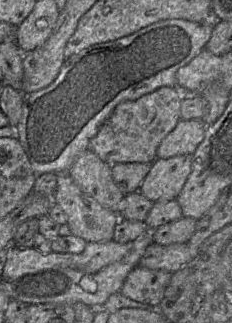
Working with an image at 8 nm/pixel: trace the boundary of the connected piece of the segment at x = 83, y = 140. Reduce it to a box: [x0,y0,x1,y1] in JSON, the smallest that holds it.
[17,18,215,175]

